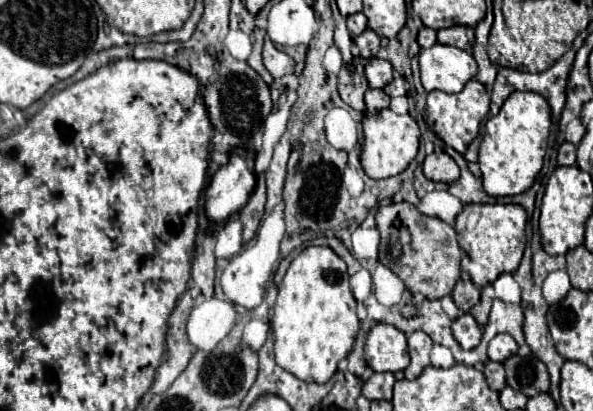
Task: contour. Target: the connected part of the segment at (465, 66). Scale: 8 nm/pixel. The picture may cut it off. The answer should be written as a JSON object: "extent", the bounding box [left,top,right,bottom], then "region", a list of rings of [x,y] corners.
{"extent":[419,43,477,93],"region":[[[441,43],[419,53],[419,67],[427,93],[435,89],[459,93],[477,75],[477,63],[471,53]]]}

